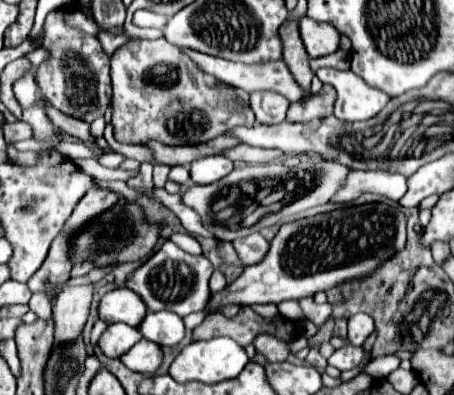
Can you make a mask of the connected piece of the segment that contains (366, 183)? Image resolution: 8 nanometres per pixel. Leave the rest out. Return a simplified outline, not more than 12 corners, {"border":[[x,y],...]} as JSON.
{"border":[[351,171],[331,203],[361,193],[399,201],[407,179],[389,171]]}

